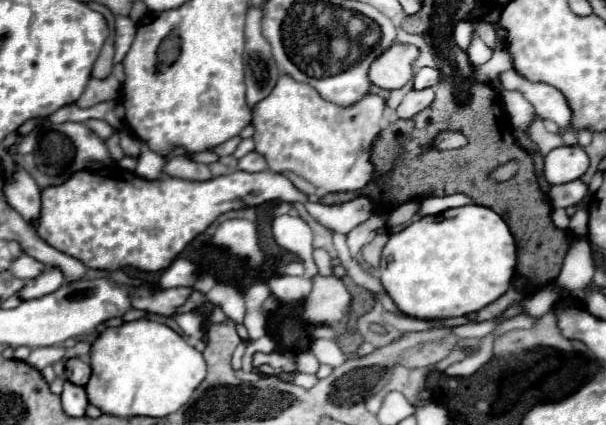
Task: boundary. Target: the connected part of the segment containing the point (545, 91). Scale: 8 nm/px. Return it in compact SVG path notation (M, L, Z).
M508 70L500 74L500 84L506 90L518 90L524 94L524 98L536 108L536 114L540 118L554 120L560 128L566 128L570 124L570 108L566 98L560 90L556 90L550 84L544 82L530 82L524 76L516 74L516 70Z

